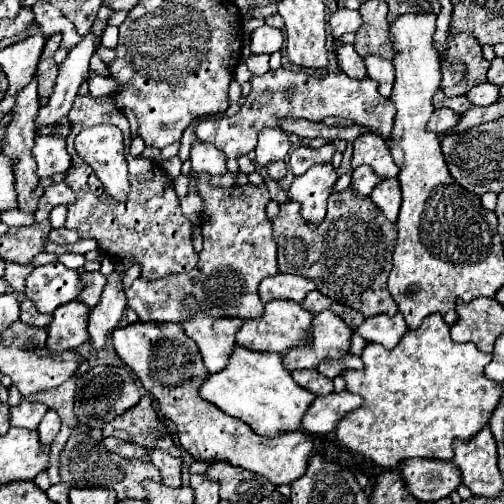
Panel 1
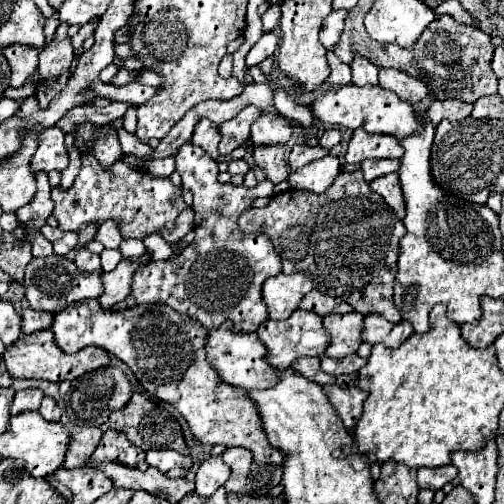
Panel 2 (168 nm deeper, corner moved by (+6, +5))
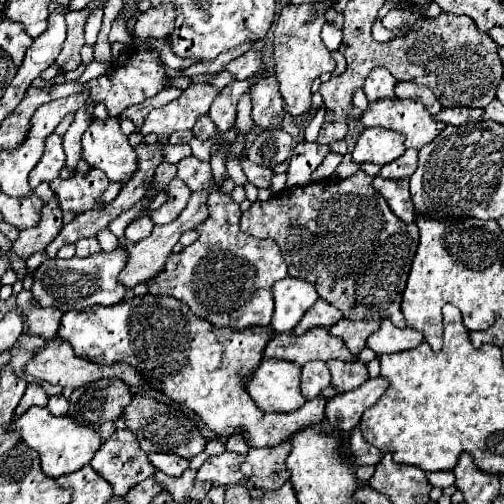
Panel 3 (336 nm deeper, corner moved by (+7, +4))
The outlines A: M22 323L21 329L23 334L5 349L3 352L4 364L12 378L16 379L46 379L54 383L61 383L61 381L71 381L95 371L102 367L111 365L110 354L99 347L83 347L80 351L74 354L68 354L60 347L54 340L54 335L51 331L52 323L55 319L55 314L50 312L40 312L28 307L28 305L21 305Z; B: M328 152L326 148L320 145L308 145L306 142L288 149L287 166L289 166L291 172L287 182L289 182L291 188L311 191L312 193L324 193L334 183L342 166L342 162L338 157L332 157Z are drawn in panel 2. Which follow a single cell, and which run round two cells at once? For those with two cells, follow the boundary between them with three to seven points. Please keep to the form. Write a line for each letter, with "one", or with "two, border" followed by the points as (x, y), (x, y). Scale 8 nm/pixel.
A: two, border (50, 329), (46, 328), (23, 334)
B: two, border (328, 155), (312, 160), (291, 172)

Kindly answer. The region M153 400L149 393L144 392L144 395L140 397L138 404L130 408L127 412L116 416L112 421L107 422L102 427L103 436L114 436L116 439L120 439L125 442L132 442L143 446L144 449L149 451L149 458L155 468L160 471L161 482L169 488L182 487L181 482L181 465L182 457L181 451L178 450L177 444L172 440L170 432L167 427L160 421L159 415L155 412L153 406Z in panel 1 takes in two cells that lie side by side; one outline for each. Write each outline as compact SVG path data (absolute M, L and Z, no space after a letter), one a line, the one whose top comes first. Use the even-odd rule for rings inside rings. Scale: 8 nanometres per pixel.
M144 392L138 404L102 427L103 436L114 436L125 442L139 444L148 451L160 449L172 456L181 457L181 451L167 427L160 421L153 405L151 395Z
M149 451L149 458L155 468L160 471L161 482L169 488L180 488L182 487L181 482L181 465L182 457L175 457L168 452L160 451Z

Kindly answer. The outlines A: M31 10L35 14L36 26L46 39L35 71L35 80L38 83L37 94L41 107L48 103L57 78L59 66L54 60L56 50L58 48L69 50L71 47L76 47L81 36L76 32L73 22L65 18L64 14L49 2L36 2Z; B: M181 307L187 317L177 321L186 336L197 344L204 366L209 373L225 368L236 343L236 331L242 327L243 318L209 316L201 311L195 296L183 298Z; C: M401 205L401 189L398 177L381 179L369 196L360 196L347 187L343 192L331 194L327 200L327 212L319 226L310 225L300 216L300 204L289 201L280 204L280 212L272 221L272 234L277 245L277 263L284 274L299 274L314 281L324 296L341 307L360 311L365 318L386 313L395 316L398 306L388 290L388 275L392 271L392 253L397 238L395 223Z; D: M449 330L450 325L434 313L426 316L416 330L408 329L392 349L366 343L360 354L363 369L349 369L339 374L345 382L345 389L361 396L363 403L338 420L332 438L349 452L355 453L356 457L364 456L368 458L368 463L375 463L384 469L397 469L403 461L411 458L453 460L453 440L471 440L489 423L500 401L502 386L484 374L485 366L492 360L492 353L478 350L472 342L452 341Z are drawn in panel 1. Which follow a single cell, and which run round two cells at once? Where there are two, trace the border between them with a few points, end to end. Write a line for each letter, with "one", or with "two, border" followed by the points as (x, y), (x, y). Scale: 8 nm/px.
A: two, border (46, 39), (57, 32), (60, 35), (59, 47)
B: one
C: two, border (370, 197), (381, 213), (394, 223)
D: one

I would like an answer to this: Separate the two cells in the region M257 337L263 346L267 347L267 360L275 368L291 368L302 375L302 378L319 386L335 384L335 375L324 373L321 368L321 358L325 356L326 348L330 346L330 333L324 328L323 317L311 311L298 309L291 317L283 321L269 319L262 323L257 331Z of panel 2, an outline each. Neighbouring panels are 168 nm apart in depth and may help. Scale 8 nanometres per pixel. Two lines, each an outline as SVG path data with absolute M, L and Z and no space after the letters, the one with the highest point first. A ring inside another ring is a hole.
M298 309L291 317L283 321L269 319L262 323L257 331L257 337L263 346L267 347L267 360L275 368L291 368L294 361L301 357L315 356L323 358L326 348L330 346L330 333L324 328L323 317L319 317L311 311Z
M301 357L301 359L292 363L291 369L302 375L302 378L306 378L308 381L314 382L319 386L335 384L335 375L322 371L320 357Z

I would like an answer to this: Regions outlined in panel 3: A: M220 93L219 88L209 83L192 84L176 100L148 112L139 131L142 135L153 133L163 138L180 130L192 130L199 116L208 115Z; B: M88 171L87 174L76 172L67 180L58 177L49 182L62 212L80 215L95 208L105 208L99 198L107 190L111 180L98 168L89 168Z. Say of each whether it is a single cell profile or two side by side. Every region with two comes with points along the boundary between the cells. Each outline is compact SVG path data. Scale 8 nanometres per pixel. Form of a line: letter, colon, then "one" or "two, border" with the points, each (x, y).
A: one
B: one

